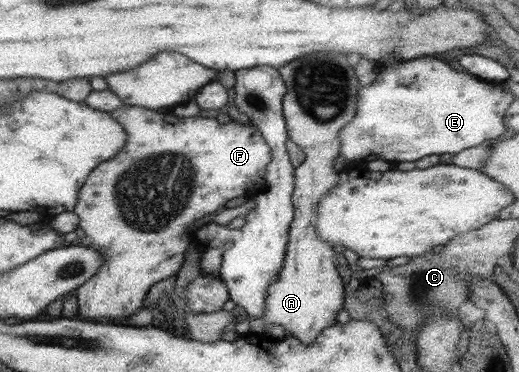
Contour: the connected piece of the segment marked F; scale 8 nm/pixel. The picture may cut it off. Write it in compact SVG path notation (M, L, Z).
M122 106L122 108L118 108L118 110L110 112L110 114L124 128L124 132L128 134L126 146L118 152L118 156L114 156L108 162L102 162L100 166L96 166L92 170L92 174L88 176L86 183L78 193L78 201L76 201L76 207L73 210L74 214L80 218L78 226L84 230L90 240L89 246L92 246L94 250L98 250L104 256L104 261L102 261L102 265L100 265L100 269L94 274L94 277L88 279L75 290L78 313L84 320L93 323L112 322L114 319L122 320L124 317L138 311L138 308L142 308L144 296L148 294L148 290L152 288L153 284L164 280L164 278L174 277L181 270L184 262L184 252L188 250L189 240L194 236L193 232L187 231L188 228L206 214L212 214L212 212L224 208L226 202L232 200L232 198L238 198L238 196L249 198L262 192L264 185L266 185L266 167L272 161L271 148L260 130L252 124L245 126L235 120L228 122L228 124L218 124L214 118L202 118L202 116L196 116L196 118L176 118L174 116L174 122L170 124L170 122L166 122L166 114L160 114L160 112L154 112L154 110L144 110L140 106Z

